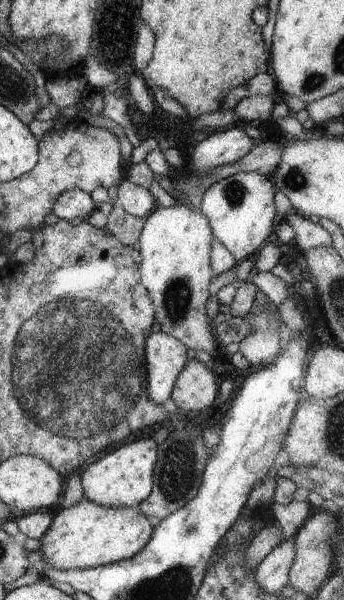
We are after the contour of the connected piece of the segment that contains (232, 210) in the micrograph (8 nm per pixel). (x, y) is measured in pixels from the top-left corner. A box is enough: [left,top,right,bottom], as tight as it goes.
[200,171,280,264]

